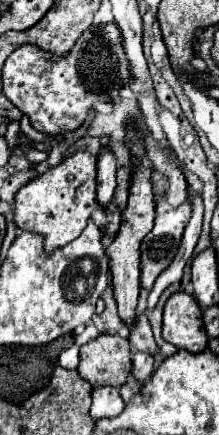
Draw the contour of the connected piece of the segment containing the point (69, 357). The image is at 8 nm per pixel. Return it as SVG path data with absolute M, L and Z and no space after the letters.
M71 346L71 348L63 350L61 356L59 356L59 366L67 368L67 370L77 370L77 366L79 366L79 348Z

